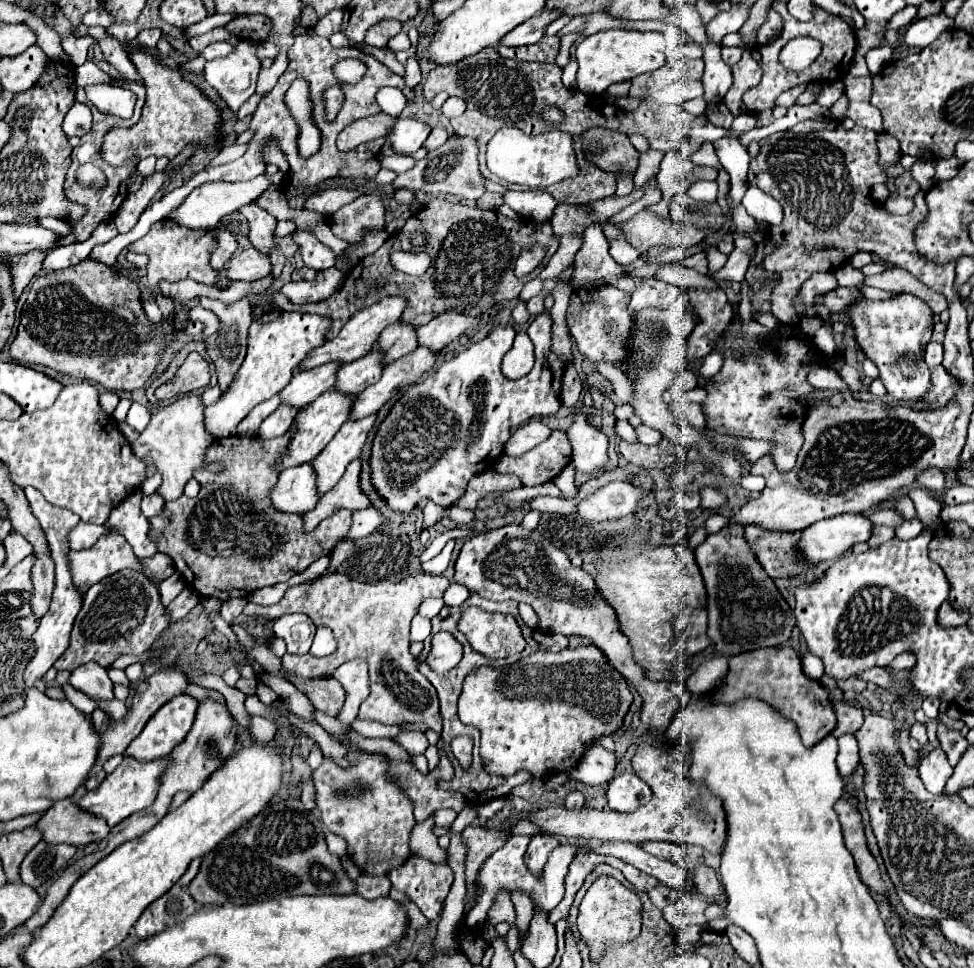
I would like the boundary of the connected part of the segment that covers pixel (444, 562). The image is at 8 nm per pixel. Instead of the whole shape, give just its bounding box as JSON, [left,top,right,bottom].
[422,539,456,572]

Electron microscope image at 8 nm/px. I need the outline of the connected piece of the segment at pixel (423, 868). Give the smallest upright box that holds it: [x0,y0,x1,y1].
[388,855,454,919]

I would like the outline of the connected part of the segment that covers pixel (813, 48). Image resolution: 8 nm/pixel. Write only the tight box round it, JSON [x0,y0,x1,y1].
[780,37,822,71]

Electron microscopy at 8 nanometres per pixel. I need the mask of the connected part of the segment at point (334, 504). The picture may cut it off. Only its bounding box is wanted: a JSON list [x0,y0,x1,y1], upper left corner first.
[304,459,372,529]

